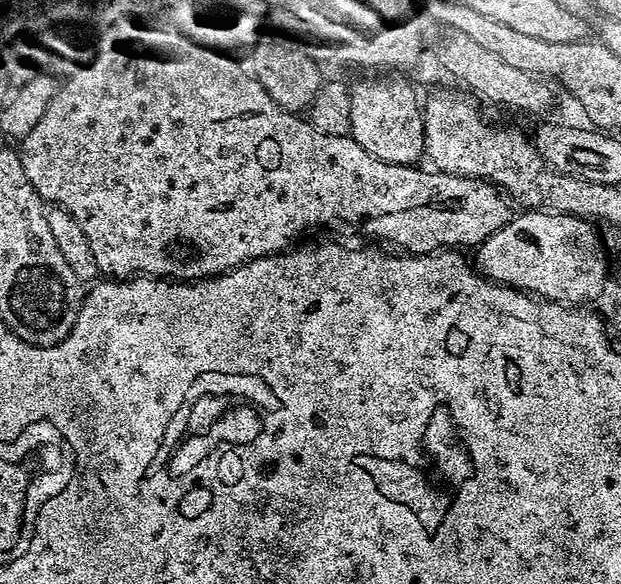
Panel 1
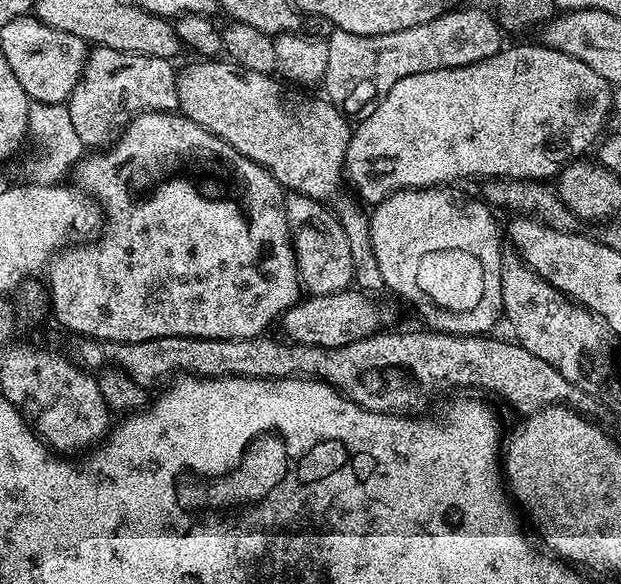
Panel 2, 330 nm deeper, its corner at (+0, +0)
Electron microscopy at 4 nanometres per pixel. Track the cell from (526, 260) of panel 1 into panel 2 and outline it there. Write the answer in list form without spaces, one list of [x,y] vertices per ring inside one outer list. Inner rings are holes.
[[[345,290],[301,298],[295,306],[288,308],[282,317],[283,335],[289,341],[310,346],[346,346],[355,340],[372,336],[385,327],[388,312],[379,304],[375,295],[359,290]]]

